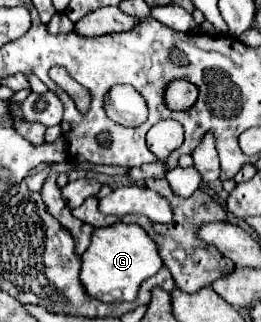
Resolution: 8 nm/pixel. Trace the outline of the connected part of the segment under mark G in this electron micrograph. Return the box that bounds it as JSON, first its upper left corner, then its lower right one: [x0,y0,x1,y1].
[80,221,162,303]

